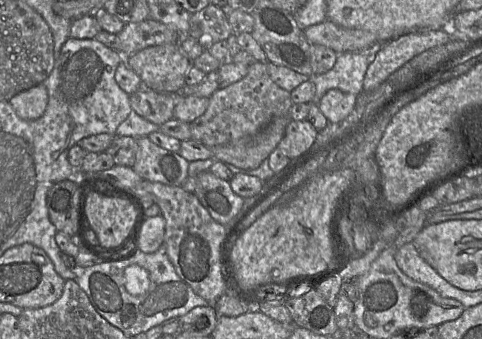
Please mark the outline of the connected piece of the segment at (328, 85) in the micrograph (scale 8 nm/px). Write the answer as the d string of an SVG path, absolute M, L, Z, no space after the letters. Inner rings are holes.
M362 51L339 53L332 69L323 74L310 76L309 79L315 85L312 102L319 104L323 95L330 89L339 89L357 96L362 93L371 53Z

